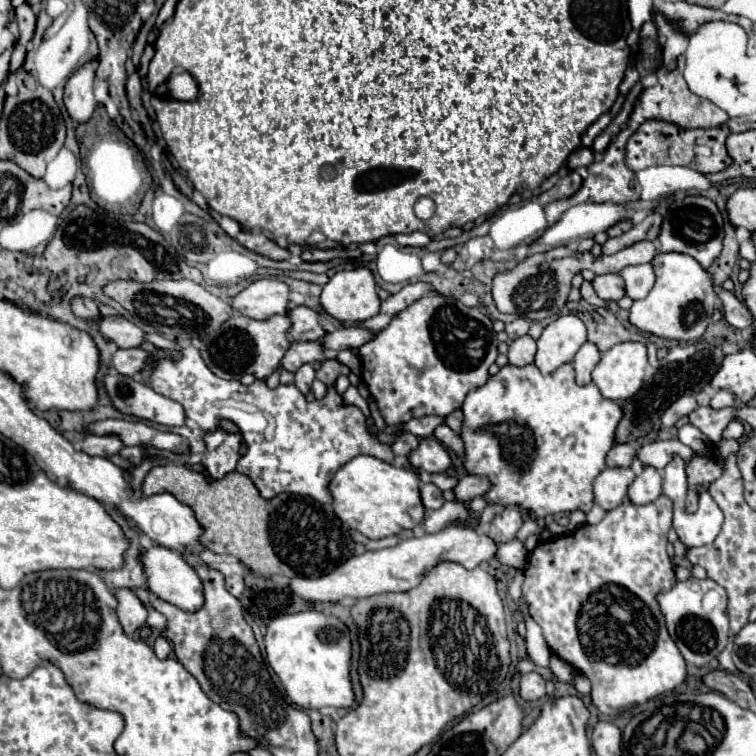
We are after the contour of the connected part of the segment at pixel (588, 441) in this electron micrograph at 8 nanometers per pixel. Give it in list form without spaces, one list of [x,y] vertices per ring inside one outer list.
[[[526,364],[526,366],[502,366],[500,372],[496,376],[490,376],[488,382],[476,390],[472,390],[464,404],[462,404],[462,410],[464,410],[464,422],[462,422],[462,432],[460,432],[460,438],[464,442],[464,456],[462,456],[462,464],[464,464],[464,470],[468,474],[476,474],[476,476],[486,476],[490,480],[490,490],[484,494],[484,500],[488,504],[500,504],[500,506],[520,506],[524,510],[532,510],[538,518],[544,518],[548,514],[560,514],[560,512],[574,512],[574,510],[582,510],[582,512],[588,512],[594,504],[594,496],[592,496],[592,482],[594,478],[606,468],[604,464],[604,454],[608,454],[608,450],[614,446],[614,432],[616,432],[616,426],[620,422],[620,418],[624,416],[624,410],[620,404],[612,402],[612,400],[606,400],[602,398],[600,390],[594,386],[594,384],[588,384],[588,386],[578,386],[574,382],[574,370],[572,370],[572,364],[562,364],[558,370],[554,370],[552,374],[548,376],[542,376],[540,370],[534,366],[534,364]]]

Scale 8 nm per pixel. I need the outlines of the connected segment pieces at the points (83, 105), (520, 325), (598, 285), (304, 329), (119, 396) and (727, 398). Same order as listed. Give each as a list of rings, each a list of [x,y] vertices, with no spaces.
[[[98,58],[86,62],[80,70],[76,70],[70,80],[66,82],[64,88],[64,104],[76,122],[88,122],[92,112],[96,110],[98,102],[92,92],[92,82],[96,78],[96,68],[98,68]]]
[[[516,318],[514,322],[508,322],[506,324],[506,332],[514,340],[514,338],[520,338],[520,336],[528,334],[528,326],[530,326],[530,320],[528,318]]]
[[[618,274],[596,276],[592,286],[602,300],[620,300],[624,296],[624,280]]]
[[[308,306],[292,308],[288,312],[288,318],[292,322],[288,330],[288,336],[292,340],[322,340],[322,336],[326,334],[318,324],[318,314]]]
[[[110,368],[110,372],[104,376],[104,388],[112,406],[124,414],[164,426],[184,424],[184,408],[178,402],[164,398],[162,394],[148,388],[148,384],[118,374],[114,368]]]
[[[718,390],[710,402],[712,408],[726,408],[726,406],[734,406],[734,398],[728,390]]]

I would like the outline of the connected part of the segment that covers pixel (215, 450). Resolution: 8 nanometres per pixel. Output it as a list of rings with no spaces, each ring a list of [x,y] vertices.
[[[216,428],[214,432],[204,434],[206,454],[200,464],[206,468],[210,478],[220,480],[236,468],[240,440],[242,440],[240,434],[230,434],[222,428]]]

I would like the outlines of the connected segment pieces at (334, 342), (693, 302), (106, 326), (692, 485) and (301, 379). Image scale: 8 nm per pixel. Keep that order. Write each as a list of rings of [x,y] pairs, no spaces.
[[[342,326],[334,332],[328,332],[322,340],[322,346],[328,350],[344,350],[344,348],[360,348],[364,342],[372,338],[372,332],[358,326]]]
[[[668,252],[658,254],[652,260],[656,282],[646,298],[636,300],[630,308],[630,324],[642,332],[676,340],[676,342],[692,342],[698,340],[712,316],[716,294],[712,286],[710,274],[688,254]]]
[[[102,316],[94,324],[98,326],[100,334],[112,340],[118,348],[136,348],[144,342],[144,330],[124,316]]]
[[[722,438],[706,454],[694,452],[692,460],[686,462],[686,474],[688,474],[686,512],[688,514],[694,514],[698,510],[698,494],[702,490],[708,490],[708,486],[722,476],[724,462],[726,462],[728,454],[736,454],[738,448],[740,448],[738,440]]]
[[[302,364],[298,370],[296,370],[296,376],[294,376],[294,384],[298,386],[298,390],[302,394],[308,394],[310,386],[312,386],[312,380],[314,380],[314,368],[310,364]]]

